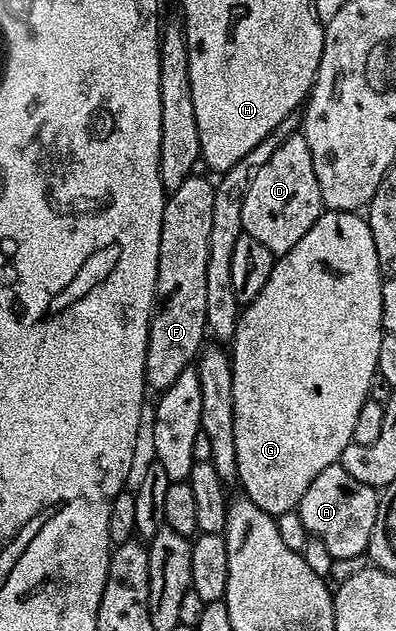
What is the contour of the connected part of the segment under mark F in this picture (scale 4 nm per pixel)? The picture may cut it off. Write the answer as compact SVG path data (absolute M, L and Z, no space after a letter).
M193 174L186 178L166 199L160 256L157 257L157 288L161 295L169 296L151 315L148 351L145 352L145 380L147 387L154 392L171 387L180 372L195 361L207 333L208 239L211 236L215 185L199 176Z

